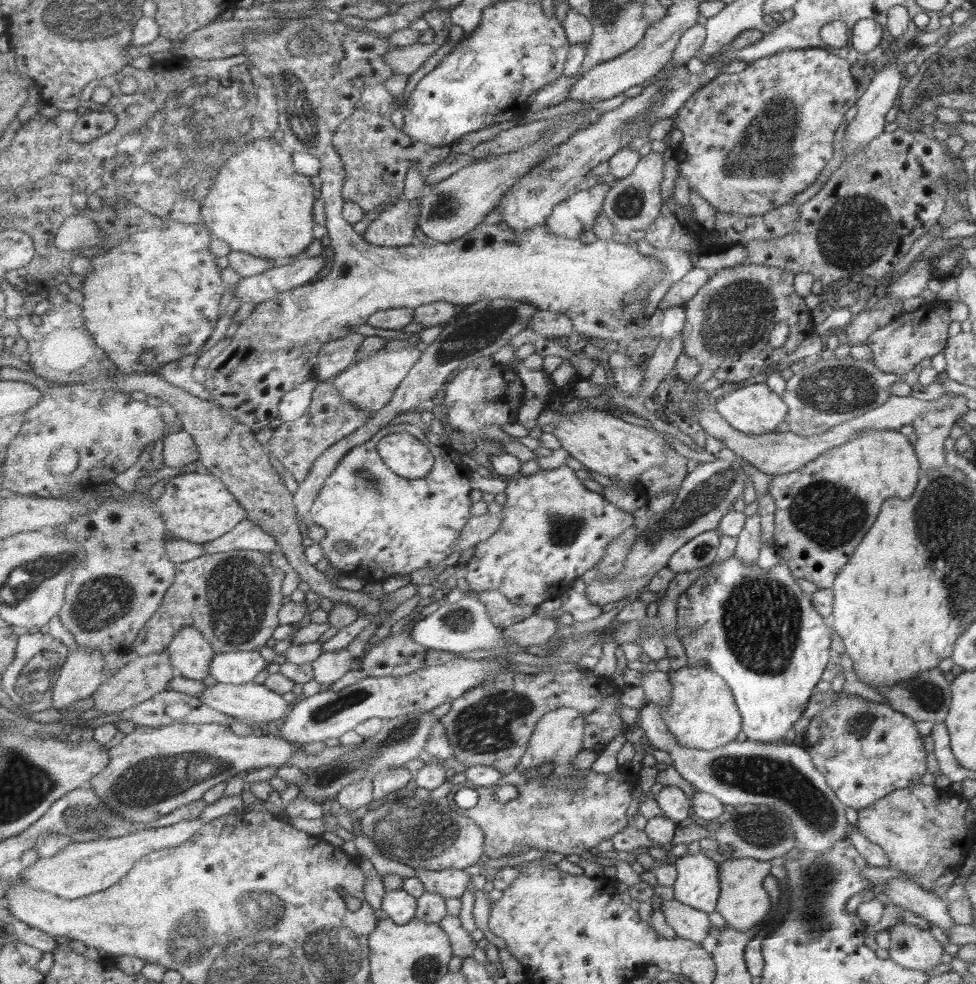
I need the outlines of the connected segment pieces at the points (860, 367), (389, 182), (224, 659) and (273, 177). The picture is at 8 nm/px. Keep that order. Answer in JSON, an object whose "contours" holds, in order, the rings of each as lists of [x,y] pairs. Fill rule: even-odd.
{"contours":[[[[847,356],[837,359],[817,359],[810,366],[803,367],[800,371],[794,372],[785,382],[785,390],[781,392],[781,400],[786,404],[787,412],[782,422],[777,424],[775,432],[792,432],[793,434],[807,437],[816,435],[824,430],[836,426],[862,415],[868,410],[881,406],[889,398],[889,386],[903,380],[903,376],[881,372],[871,361],[856,359]]],[[[355,110],[335,131],[333,147],[342,158],[346,173],[342,198],[346,202],[359,204],[365,213],[389,203],[391,199],[403,198],[407,172],[414,168],[419,174],[431,171],[442,164],[451,154],[449,145],[435,146],[418,142],[397,129],[389,117]]],[[[260,651],[227,652],[216,654],[209,674],[222,684],[253,682],[270,662]]],[[[273,139],[253,142],[252,146],[239,148],[221,168],[210,196],[202,208],[204,223],[214,237],[224,240],[233,251],[245,252],[257,258],[277,260],[300,256],[315,242],[315,186],[311,178],[300,174],[294,166],[292,151]]]]}

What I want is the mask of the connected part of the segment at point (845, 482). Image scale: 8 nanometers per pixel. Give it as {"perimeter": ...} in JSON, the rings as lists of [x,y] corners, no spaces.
{"perimeter":[[[865,430],[851,440],[825,450],[793,472],[773,475],[767,486],[767,494],[773,497],[775,505],[773,552],[779,556],[780,562],[788,568],[793,578],[808,580],[818,589],[830,588],[835,575],[873,524],[881,502],[891,496],[903,500],[911,498],[919,470],[913,445],[906,436],[897,430]]]}

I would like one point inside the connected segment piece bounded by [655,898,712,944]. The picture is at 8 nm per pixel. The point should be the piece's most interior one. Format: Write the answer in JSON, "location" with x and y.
{"location":[690,923]}

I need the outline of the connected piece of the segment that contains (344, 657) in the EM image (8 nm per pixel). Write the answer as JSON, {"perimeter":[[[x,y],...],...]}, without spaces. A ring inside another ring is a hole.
{"perimeter":[[[346,649],[321,654],[317,660],[313,661],[314,680],[323,689],[327,689],[351,671],[353,660],[353,656]]]}

